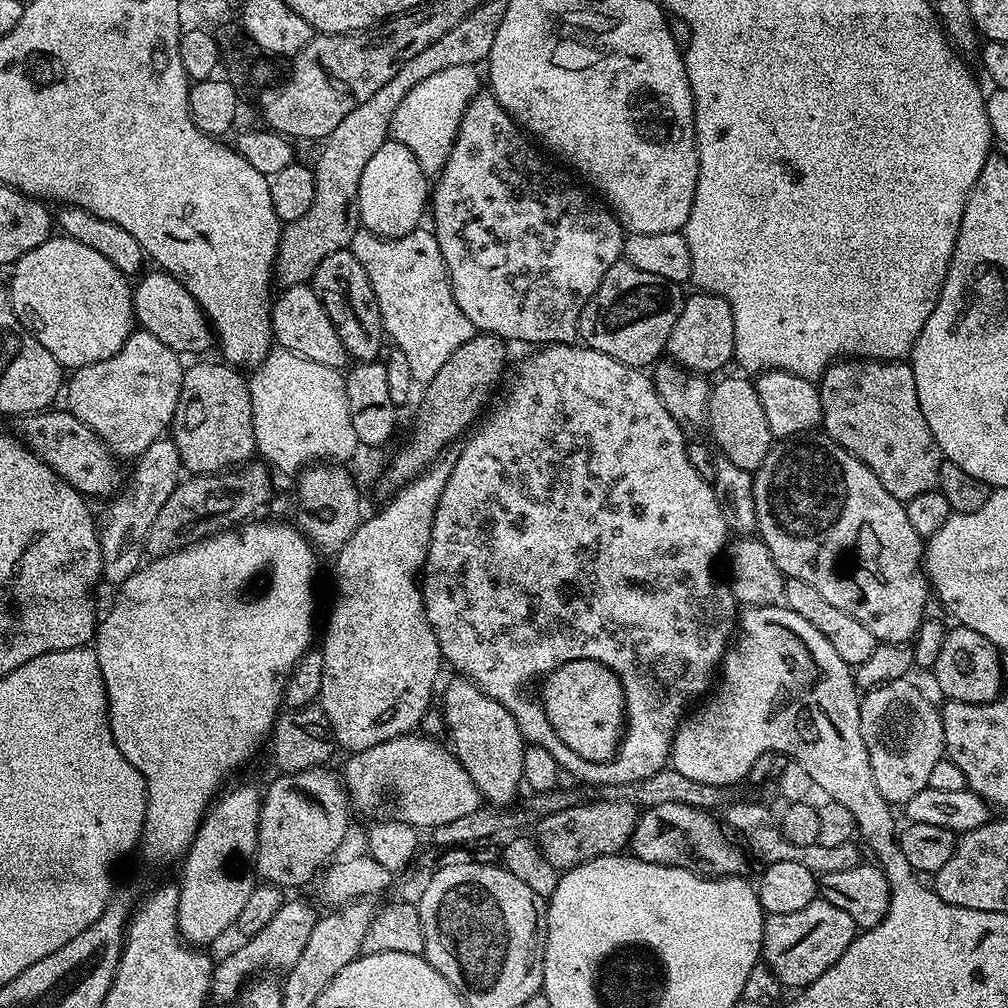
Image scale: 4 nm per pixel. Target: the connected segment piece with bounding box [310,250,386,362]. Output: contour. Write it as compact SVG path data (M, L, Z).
M350 250L330 254L330 258L322 261L318 270L314 270L310 283L349 357L356 362L377 359L381 355L380 343L385 343L386 337L380 322L378 302L374 298L374 286L362 262L358 262Z

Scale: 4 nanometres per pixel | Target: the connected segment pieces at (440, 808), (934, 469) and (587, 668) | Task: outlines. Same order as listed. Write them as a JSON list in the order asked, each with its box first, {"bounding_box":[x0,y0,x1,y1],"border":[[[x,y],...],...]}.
[{"bounding_box":[342,734,482,830],"border":[[[409,734],[395,736],[386,742],[378,742],[378,746],[370,746],[361,752],[353,752],[347,758],[342,771],[344,787],[348,790],[348,799],[353,805],[356,804],[362,811],[368,812],[376,808],[384,800],[387,792],[396,795],[395,815],[405,824],[411,824],[417,830],[431,830],[438,826],[446,826],[446,822],[455,822],[466,814],[474,814],[482,806],[482,797],[478,786],[466,774],[466,770],[460,765],[455,751],[443,748],[439,739],[429,738],[424,734]]]},{"bounding_box":[818,358,942,502],"border":[[[841,358],[828,365],[823,376],[819,377],[818,387],[824,415],[823,431],[838,442],[838,446],[857,456],[872,471],[874,478],[894,494],[894,498],[906,502],[937,487],[942,461],[940,447],[934,434],[930,434],[930,426],[926,426],[926,414],[922,414],[922,406],[918,402],[911,363]]]},{"bounding_box":[540,659,626,764],"border":[[[578,659],[549,672],[541,684],[540,705],[563,744],[592,764],[612,760],[623,739],[626,722],[619,678],[602,663]]]}]

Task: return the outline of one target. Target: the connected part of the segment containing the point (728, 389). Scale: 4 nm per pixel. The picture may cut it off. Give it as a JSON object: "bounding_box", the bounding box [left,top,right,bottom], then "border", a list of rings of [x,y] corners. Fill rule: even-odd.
{"bounding_box":[706,375,774,473],"border":[[[743,375],[740,376],[728,376],[711,385],[706,425],[712,431],[711,443],[718,452],[720,447],[719,455],[723,459],[734,462],[734,466],[742,470],[755,473],[771,450],[774,437],[770,434],[770,426],[766,426],[766,414],[762,410],[762,402],[758,402],[755,383]]]}

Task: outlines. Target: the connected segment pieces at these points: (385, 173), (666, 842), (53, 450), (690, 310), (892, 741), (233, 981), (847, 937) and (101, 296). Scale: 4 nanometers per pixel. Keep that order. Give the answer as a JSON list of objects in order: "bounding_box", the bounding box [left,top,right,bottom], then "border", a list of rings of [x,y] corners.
[{"bounding_box":[358,139,430,238],"border":[[[389,139],[382,142],[382,147],[366,162],[366,170],[362,170],[362,182],[358,186],[358,206],[360,207],[360,223],[375,236],[382,238],[402,238],[402,234],[410,234],[421,227],[426,209],[430,204],[430,178],[418,166],[418,158],[414,158],[414,150],[410,146],[402,146],[402,142]]]},{"bounding_box":[631,802,746,878],"border":[[[666,802],[666,806],[643,809],[636,818],[631,855],[642,862],[684,868],[687,872],[709,878],[740,876],[746,861],[745,853],[741,845],[725,831],[721,821],[717,817],[716,821],[712,816],[715,815],[711,811],[678,802]]]},{"bounding_box":[14,410,126,498],"border":[[[67,410],[30,412],[15,417],[14,432],[24,445],[50,470],[54,470],[67,484],[74,486],[85,498],[104,496],[111,498],[121,491],[126,472],[120,469],[121,461],[102,442],[102,438],[86,422]]]},{"bounding_box":[667,291,734,374],"border":[[[693,291],[685,299],[682,314],[678,314],[678,322],[674,322],[674,330],[670,330],[667,355],[675,363],[692,372],[713,374],[719,368],[733,363],[734,357],[734,322],[730,314],[730,306],[721,296],[712,292]]]},{"bounding_box":[860,678,945,806],"border":[[[897,678],[867,689],[860,702],[860,733],[866,742],[870,770],[882,798],[893,806],[907,804],[918,790],[928,787],[934,765],[945,759],[944,729],[940,712],[908,678]]]},{"bounding_box":[211,899,318,1000],"border":[[[285,899],[284,905],[266,922],[266,926],[258,934],[247,937],[241,948],[233,950],[229,956],[224,956],[221,960],[215,961],[212,970],[211,995],[220,1000],[232,1000],[244,988],[244,983],[251,978],[255,972],[260,972],[263,968],[283,968],[291,969],[298,958],[302,955],[302,950],[306,947],[306,942],[310,939],[311,931],[314,930],[318,919],[318,912],[315,912],[304,900]]]},{"bounding_box":[762,898,858,990],"border":[[[817,898],[794,914],[774,914],[764,921],[762,960],[785,989],[799,990],[822,978],[850,946],[858,934],[858,927],[845,911],[830,902]]]},{"bounding_box":[7,234,134,370],"border":[[[63,234],[53,235],[42,242],[42,246],[34,246],[34,250],[22,254],[22,258],[11,265],[10,272],[12,288],[9,287],[7,293],[18,322],[22,322],[24,329],[38,338],[38,342],[42,342],[42,346],[46,346],[46,350],[50,350],[50,354],[54,354],[54,358],[65,369],[75,370],[118,354],[134,331],[133,285],[129,277],[106,262],[98,250],[82,246],[82,242],[74,242]]]}]

